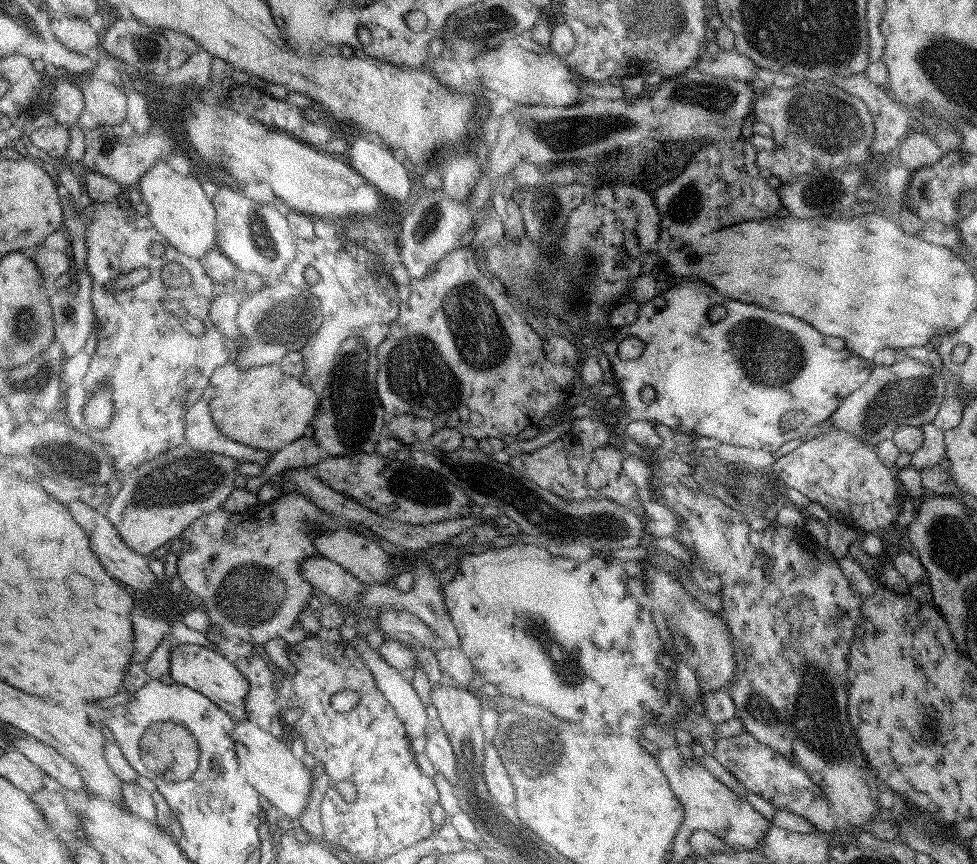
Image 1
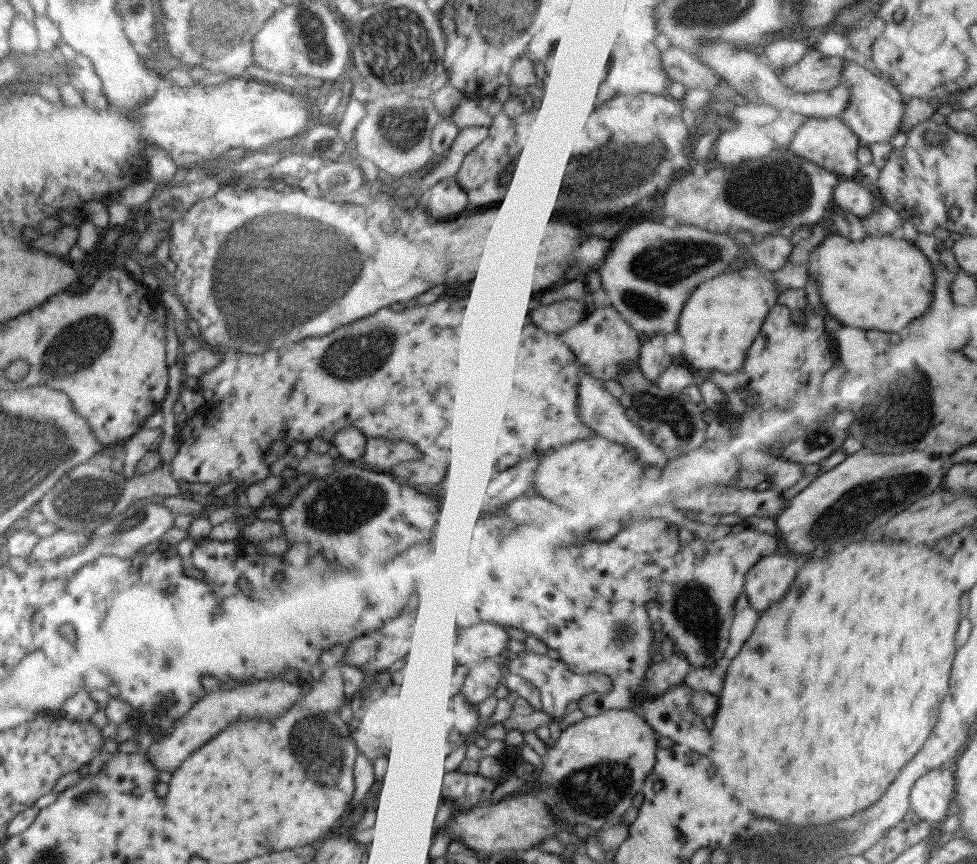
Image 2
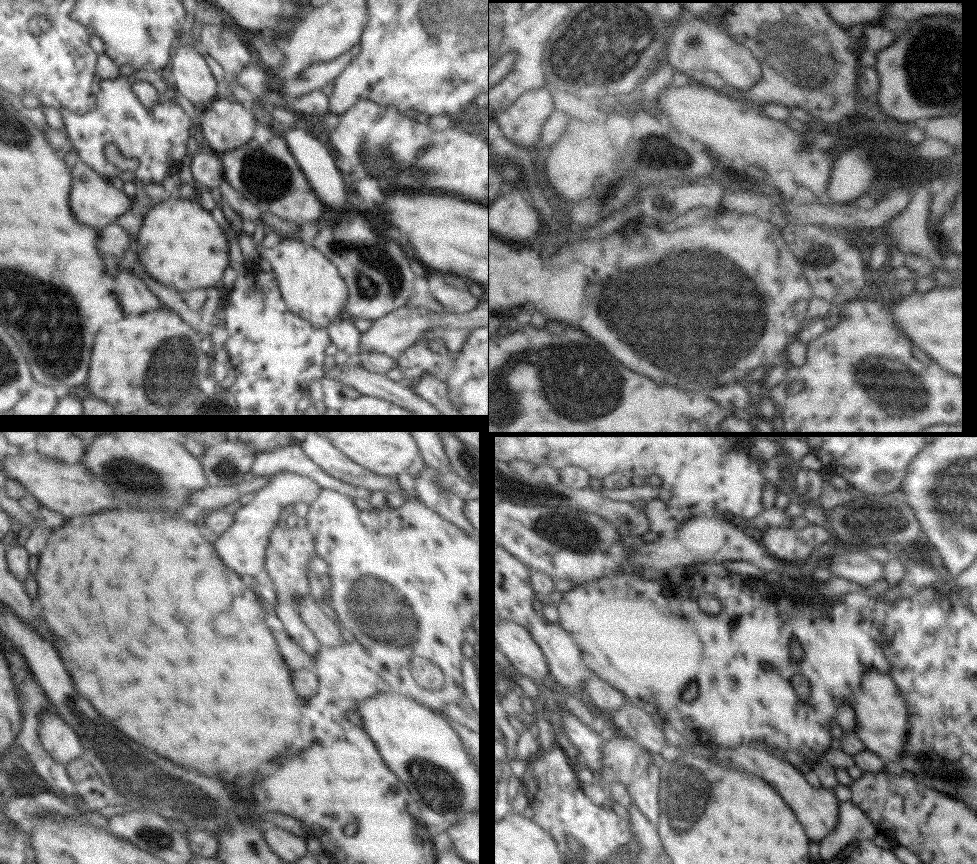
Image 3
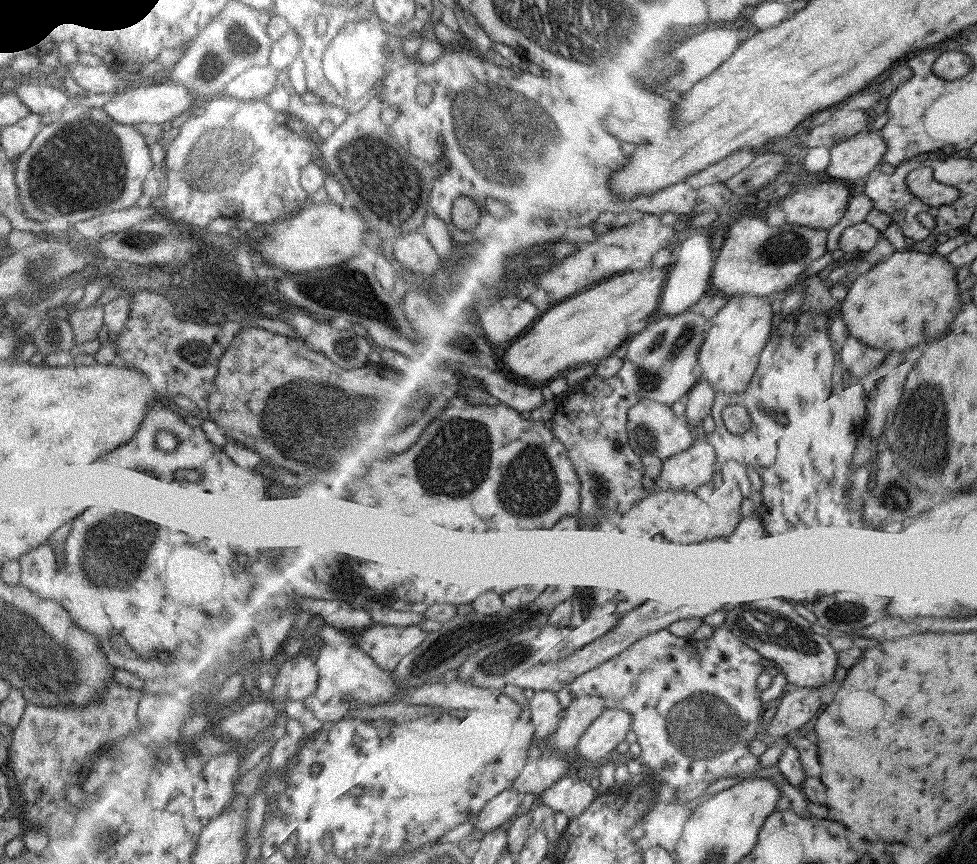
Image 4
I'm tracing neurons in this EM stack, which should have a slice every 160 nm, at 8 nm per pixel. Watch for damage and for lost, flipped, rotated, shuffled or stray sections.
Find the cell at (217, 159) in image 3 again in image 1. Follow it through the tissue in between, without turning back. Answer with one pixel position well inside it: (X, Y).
(54, 139)

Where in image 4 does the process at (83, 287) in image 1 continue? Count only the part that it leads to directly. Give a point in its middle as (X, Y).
(887, 396)

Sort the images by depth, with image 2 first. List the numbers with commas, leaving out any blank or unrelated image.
2, 3, 4, 1

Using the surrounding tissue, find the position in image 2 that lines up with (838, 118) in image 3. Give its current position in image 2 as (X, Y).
(169, 64)

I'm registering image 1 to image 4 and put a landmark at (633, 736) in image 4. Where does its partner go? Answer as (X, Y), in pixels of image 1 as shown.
(326, 605)

